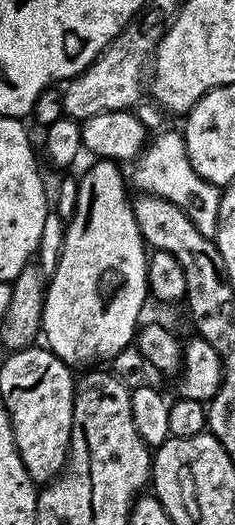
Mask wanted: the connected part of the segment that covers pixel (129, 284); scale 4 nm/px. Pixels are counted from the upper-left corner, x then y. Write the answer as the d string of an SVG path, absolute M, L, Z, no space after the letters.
M99 160L92 170L78 179L79 191L73 216L63 231L63 247L54 274L47 282L47 299L43 305L43 333L46 345L62 362L78 368L82 362L103 364L106 358L115 358L127 345L136 341L139 313L143 301L148 301L147 259L148 251L141 232L137 228L135 213L131 207L132 195L127 195L129 182L123 179L120 163Z

